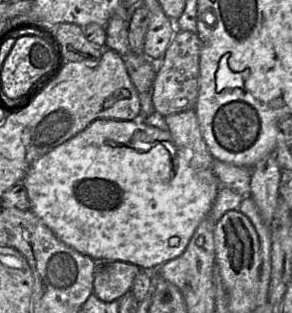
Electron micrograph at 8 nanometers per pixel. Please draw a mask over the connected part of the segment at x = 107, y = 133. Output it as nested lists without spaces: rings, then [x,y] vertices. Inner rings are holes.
[[[97,119],[71,139],[41,156],[31,165],[22,183],[27,190],[30,210],[62,242],[91,257],[96,262],[123,261],[135,264],[140,269],[162,266],[184,252],[198,225],[211,211],[221,185],[213,169],[195,170],[191,166],[188,150],[176,143],[170,131],[149,126],[142,120],[123,121],[116,119]]]

